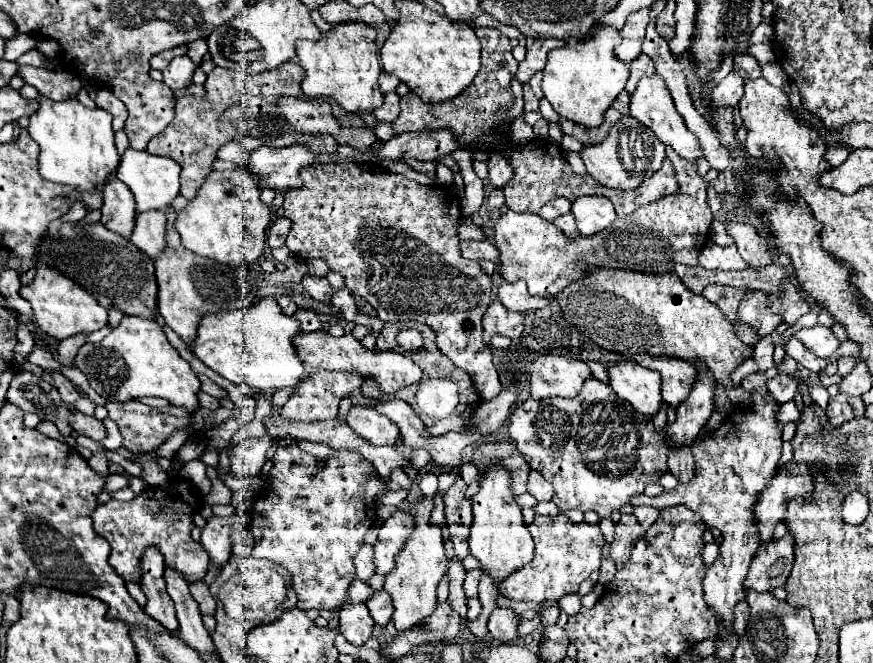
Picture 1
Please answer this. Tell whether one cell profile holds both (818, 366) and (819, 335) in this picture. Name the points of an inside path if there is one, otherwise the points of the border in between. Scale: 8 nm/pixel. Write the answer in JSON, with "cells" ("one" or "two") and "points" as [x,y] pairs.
{"cells":"two","points":[[795,334],[795,339],[801,340],[801,343],[804,343],[804,346],[809,348],[810,352],[826,359]]}

